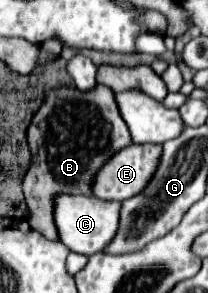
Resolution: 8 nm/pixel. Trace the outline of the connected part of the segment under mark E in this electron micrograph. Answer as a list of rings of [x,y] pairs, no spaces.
[[[130,145],[116,153],[96,175],[96,183],[92,187],[94,195],[104,201],[124,201],[132,195],[140,195],[144,187],[148,187],[148,179],[156,173],[156,167],[160,165],[162,145]]]

